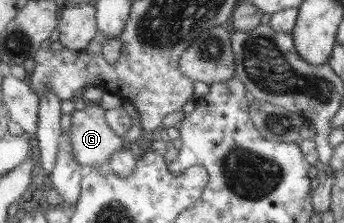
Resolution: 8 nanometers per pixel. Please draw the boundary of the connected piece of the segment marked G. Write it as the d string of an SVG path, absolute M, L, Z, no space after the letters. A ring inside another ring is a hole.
M89 103L82 110L75 110L72 113L69 138L71 154L82 167L88 169L90 167L108 167L111 158L126 144L126 141L106 122L106 111L99 103Z

